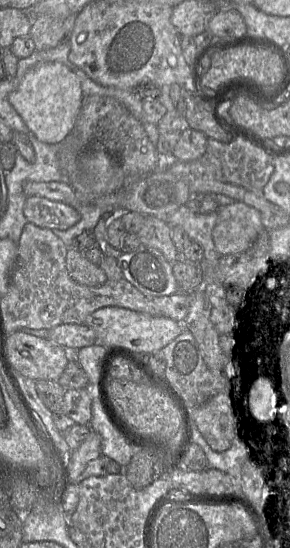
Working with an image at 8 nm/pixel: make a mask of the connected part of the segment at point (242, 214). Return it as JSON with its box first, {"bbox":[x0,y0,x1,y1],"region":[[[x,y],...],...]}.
{"bbox":[213,202,264,255],"region":[[[243,202],[220,206],[213,240],[220,255],[241,254],[253,245],[264,230],[261,213]]]}

